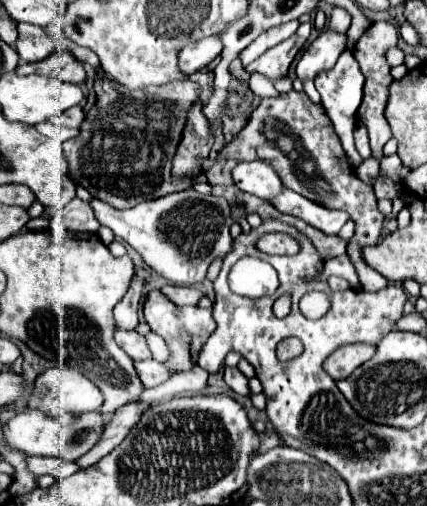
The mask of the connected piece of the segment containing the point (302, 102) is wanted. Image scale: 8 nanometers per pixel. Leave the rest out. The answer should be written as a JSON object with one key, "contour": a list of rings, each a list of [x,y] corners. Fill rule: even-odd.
{"contour":[[[291,91],[291,93],[281,93],[275,99],[263,99],[259,107],[251,113],[251,119],[245,125],[245,129],[241,129],[241,133],[219,155],[233,157],[237,161],[267,159],[273,165],[273,169],[279,173],[287,189],[323,207],[345,209],[355,223],[355,235],[347,245],[347,253],[357,267],[363,291],[375,293],[389,285],[389,281],[383,279],[383,275],[379,275],[375,269],[363,263],[357,251],[363,245],[375,245],[379,241],[385,215],[377,209],[377,197],[373,189],[365,185],[351,167],[323,107],[315,105],[307,97],[307,93]]]}

